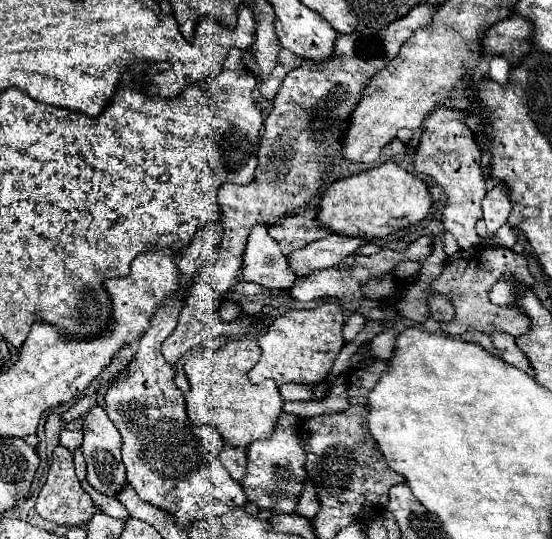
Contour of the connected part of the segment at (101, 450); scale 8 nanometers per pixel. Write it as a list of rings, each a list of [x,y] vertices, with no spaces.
[[[101,404],[93,406],[83,418],[83,456],[87,460],[87,482],[105,496],[117,496],[125,486],[125,466],[121,462],[121,434],[115,430]]]

